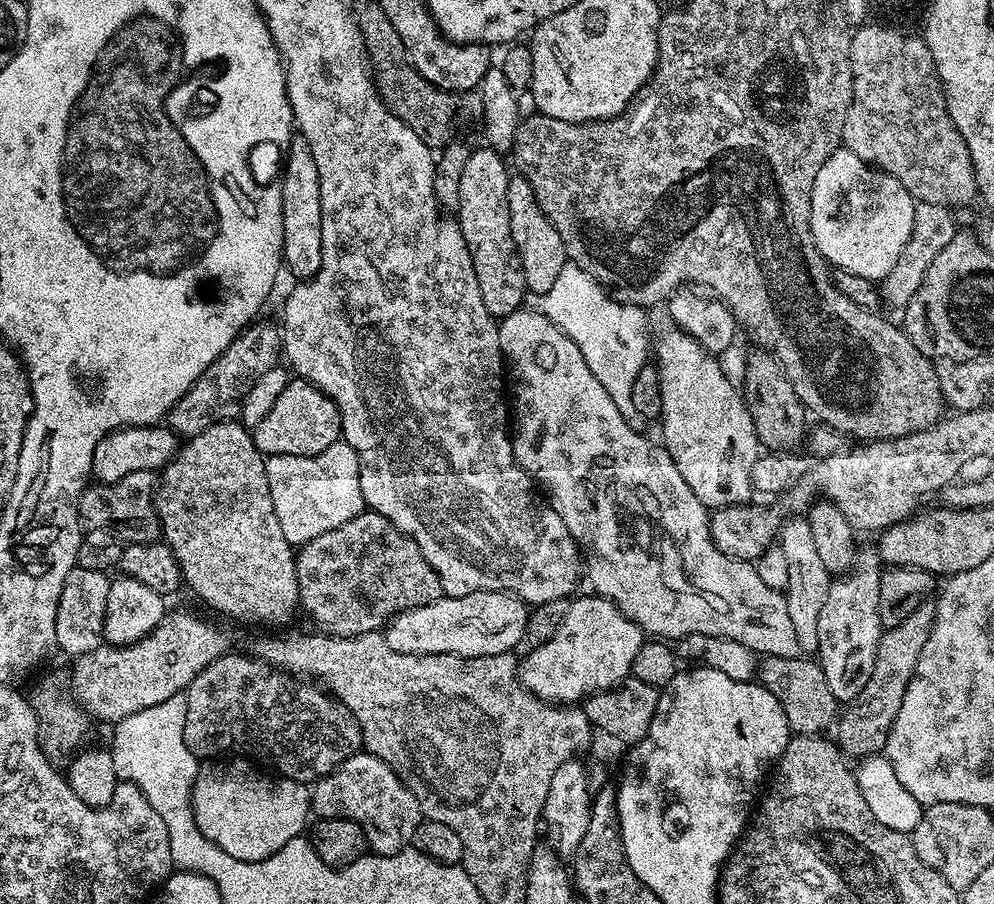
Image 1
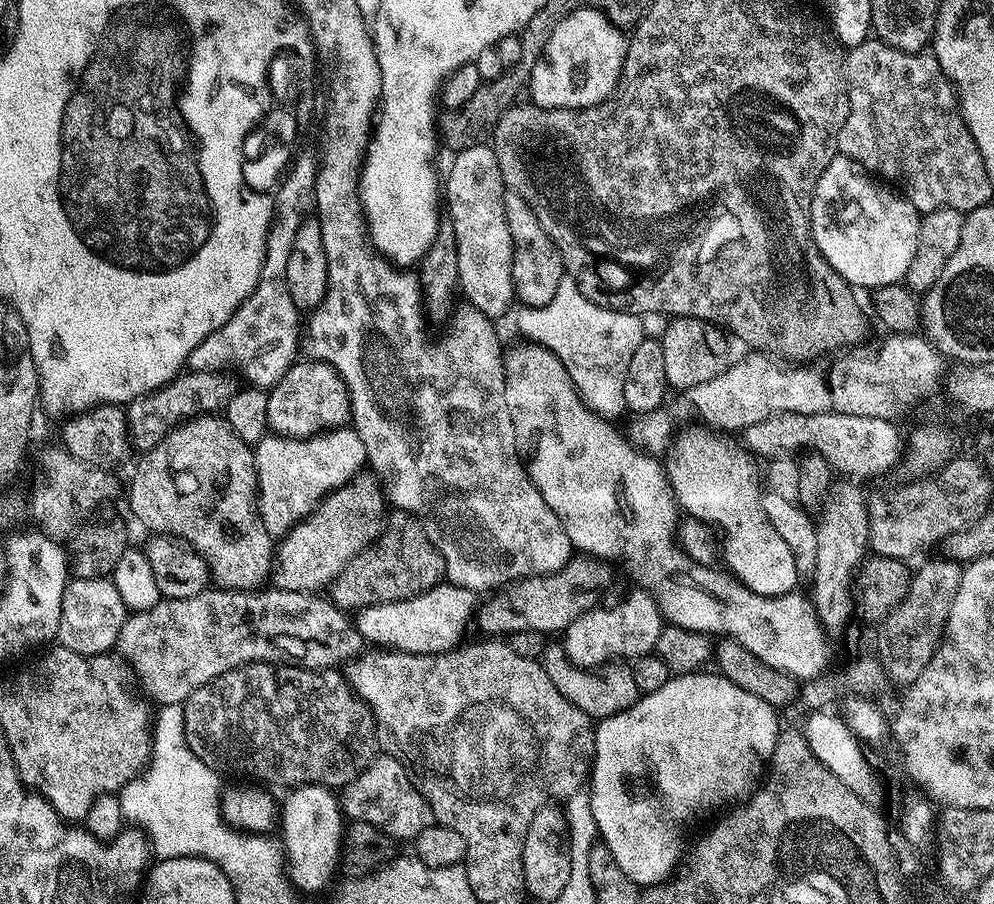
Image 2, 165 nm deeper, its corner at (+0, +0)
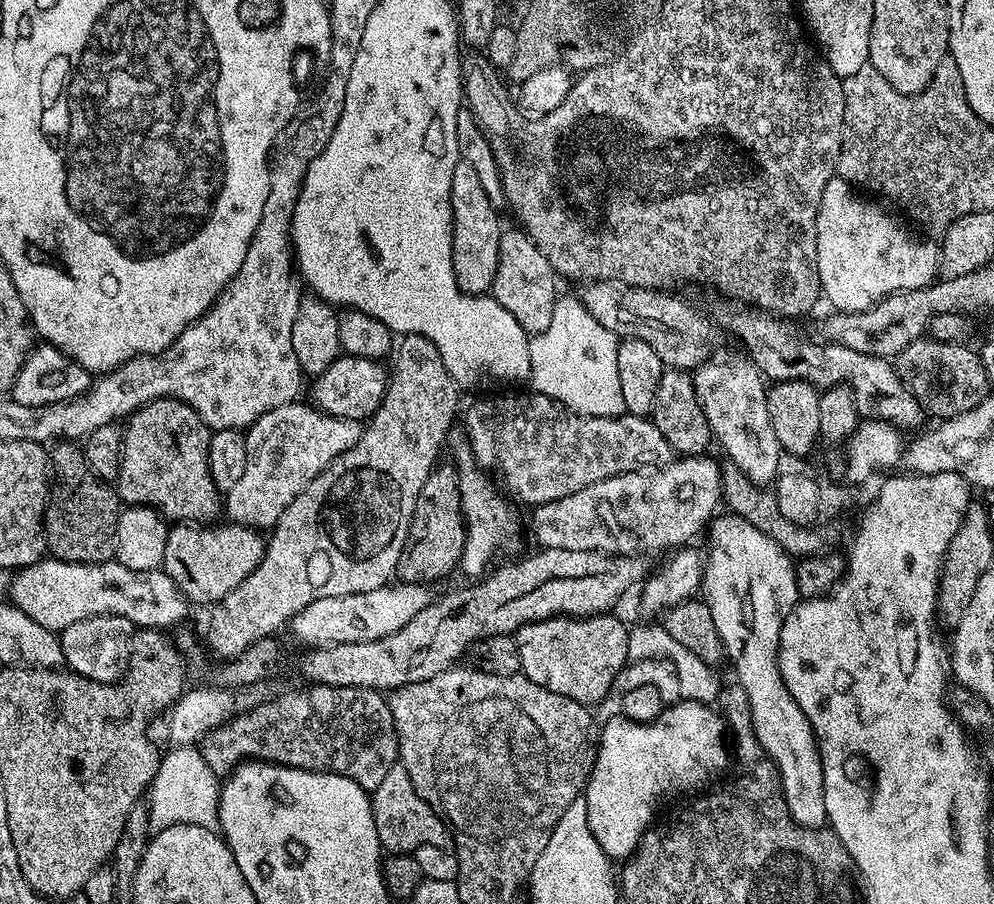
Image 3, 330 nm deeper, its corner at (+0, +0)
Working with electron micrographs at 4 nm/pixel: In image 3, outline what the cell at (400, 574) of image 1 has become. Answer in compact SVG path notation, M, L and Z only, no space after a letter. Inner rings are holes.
M451 463L433 468L418 494L416 512L400 555L398 576L406 584L436 580L459 565L464 553L464 515L460 505L460 474Z

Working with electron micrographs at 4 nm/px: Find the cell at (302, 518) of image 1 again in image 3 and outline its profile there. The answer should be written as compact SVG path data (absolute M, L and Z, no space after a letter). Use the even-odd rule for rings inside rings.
M293 402L262 414L247 429L246 470L238 478L234 490L226 494L226 516L233 524L243 524L245 528L270 530L282 518L282 510L334 462L354 442L358 442L362 431L359 420L347 420L341 416L331 416L320 411L311 403Z

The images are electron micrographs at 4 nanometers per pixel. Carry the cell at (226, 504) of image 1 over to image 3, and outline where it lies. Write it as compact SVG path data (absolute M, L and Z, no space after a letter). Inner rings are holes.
M155 400L127 417L122 431L124 446L114 487L125 505L151 506L168 522L212 522L219 512L221 515L222 496L216 490L208 465L212 432L194 409L180 400Z

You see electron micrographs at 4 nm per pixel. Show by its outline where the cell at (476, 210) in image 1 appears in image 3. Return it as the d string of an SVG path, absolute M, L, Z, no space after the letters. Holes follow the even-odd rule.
M463 162L454 166L452 179L452 265L458 286L471 296L485 295L498 270L498 242L502 231L497 205L486 198L474 166Z

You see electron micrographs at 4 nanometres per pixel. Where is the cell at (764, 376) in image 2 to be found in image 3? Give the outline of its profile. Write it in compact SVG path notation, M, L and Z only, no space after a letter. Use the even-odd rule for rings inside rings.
M520 392L517 396L492 396L489 400L476 400L469 406L468 413L464 416L464 428L468 431L466 439L468 445L472 447L472 456L476 460L477 465L485 470L491 470L493 473L495 473L494 471L500 472L501 478L504 479L505 485L503 484L503 487L521 505L524 503L528 504L527 506L535 506L537 504L548 503L554 499L566 498L567 495L574 494L576 491L590 486L592 483L602 482L603 479L614 478L615 475L626 474L627 472L660 469L671 463L674 459L670 442L666 442L666 438L662 438L662 430L658 430L658 426L654 426L651 419L627 414L623 416L581 416L579 412L571 407L568 408L563 408L558 401L551 400L550 397L543 396L540 392Z

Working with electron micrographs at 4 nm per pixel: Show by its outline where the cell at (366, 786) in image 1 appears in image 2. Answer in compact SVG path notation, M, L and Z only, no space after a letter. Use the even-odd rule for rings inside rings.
M387 754L377 755L367 770L347 784L338 796L340 807L349 821L361 820L378 826L391 840L397 842L415 841L422 830L434 823L434 817L426 798L414 785L404 763Z

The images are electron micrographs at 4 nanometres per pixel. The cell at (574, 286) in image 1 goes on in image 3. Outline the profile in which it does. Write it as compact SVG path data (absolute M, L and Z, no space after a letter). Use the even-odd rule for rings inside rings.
M561 295L554 306L554 318L550 318L550 329L560 328L560 372L568 376L568 384L576 391L575 411L581 416L623 416L622 385L618 383L618 350L620 340L594 314L586 310L586 306L575 295Z

